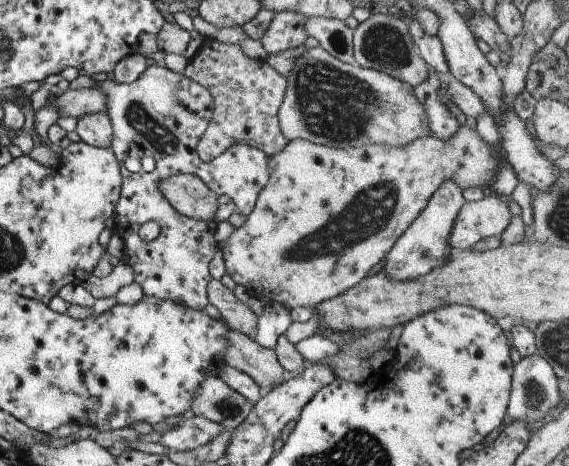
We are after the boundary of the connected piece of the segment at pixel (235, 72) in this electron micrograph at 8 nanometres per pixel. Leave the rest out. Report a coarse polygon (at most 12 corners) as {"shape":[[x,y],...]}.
{"shape":[[200,39],[183,75],[214,111],[196,151],[233,144],[267,157],[278,122],[287,79],[237,44]]}

